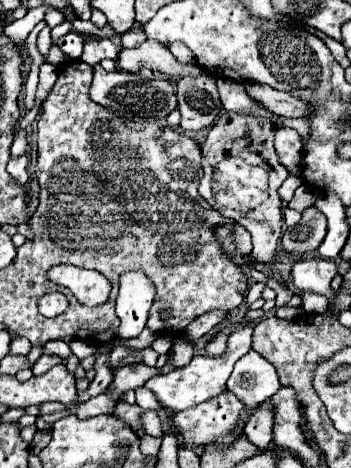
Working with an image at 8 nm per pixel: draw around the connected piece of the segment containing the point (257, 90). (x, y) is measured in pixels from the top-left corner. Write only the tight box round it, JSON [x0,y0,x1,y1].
[246,83,312,117]

